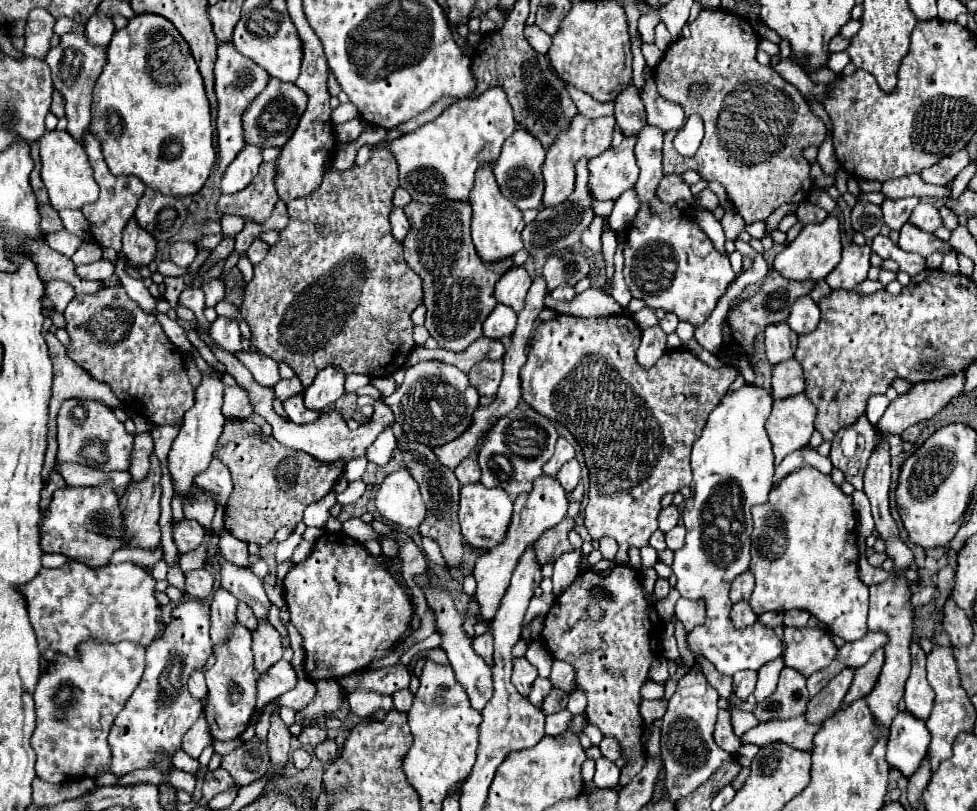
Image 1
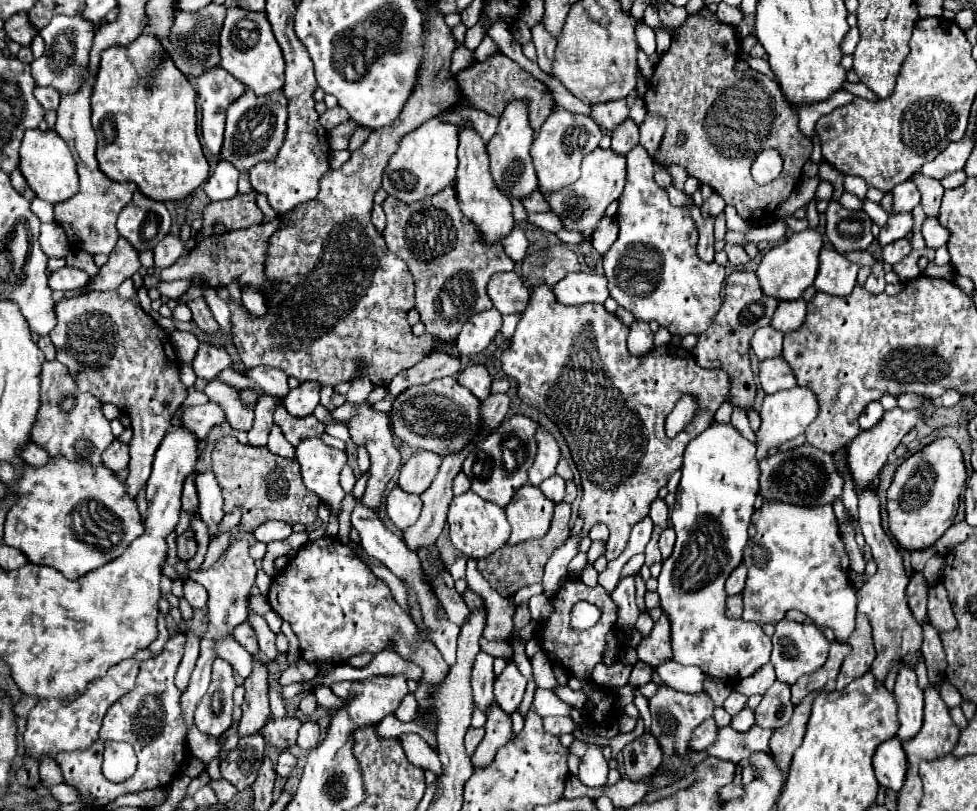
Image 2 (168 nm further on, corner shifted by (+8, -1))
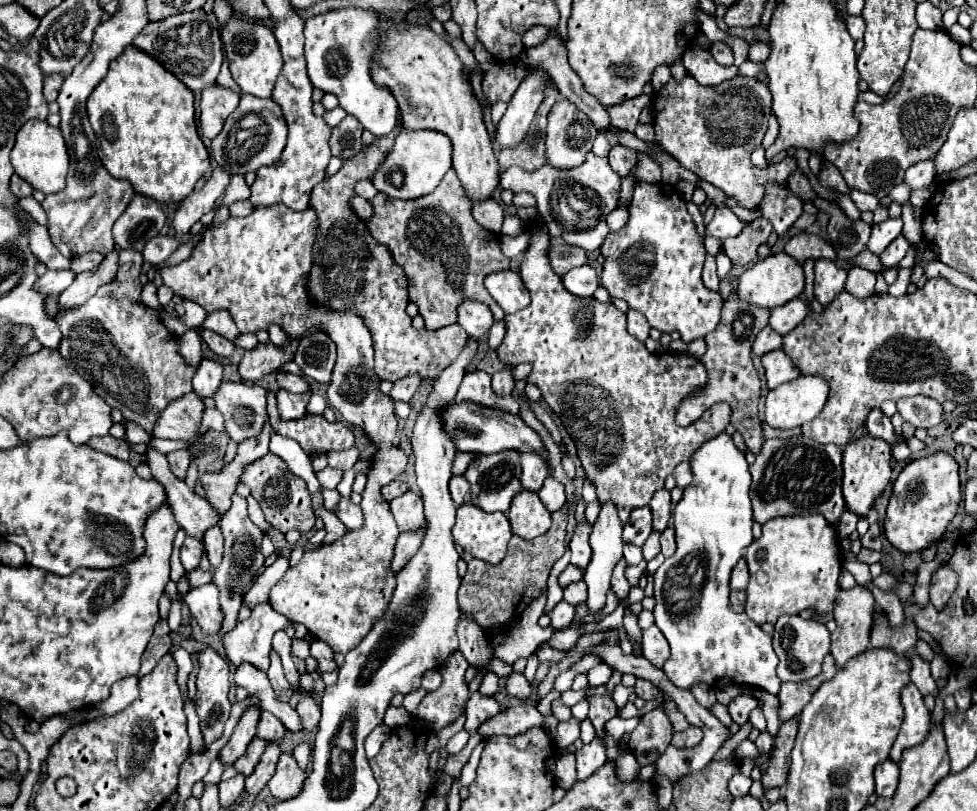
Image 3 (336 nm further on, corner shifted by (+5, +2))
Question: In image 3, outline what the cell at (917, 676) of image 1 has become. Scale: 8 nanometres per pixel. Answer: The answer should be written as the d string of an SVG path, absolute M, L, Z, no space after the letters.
M910 682L900 692L900 696L902 696L902 706L904 706L906 716L904 716L900 734L892 746L892 752L890 752L890 758L896 762L900 762L904 748L920 744L930 730L930 712L924 706L924 700L922 700L922 694L918 692L918 688Z

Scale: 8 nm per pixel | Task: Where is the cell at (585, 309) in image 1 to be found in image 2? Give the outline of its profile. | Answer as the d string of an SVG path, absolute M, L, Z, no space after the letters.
M515 271L495 273L487 285L487 291L495 309L503 315L523 313L529 303L529 289L521 283L521 277Z

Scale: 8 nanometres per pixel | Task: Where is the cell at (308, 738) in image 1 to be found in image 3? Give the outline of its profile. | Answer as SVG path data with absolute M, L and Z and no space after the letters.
M262 710L260 722L258 722L258 738L266 740L266 742L280 742L286 732L288 732L288 728L276 716Z

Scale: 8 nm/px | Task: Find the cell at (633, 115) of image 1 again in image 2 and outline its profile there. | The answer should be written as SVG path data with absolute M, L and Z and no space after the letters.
M633 119L623 121L611 133L611 151L615 151L617 155L627 155L637 143L639 143L639 127L633 123Z

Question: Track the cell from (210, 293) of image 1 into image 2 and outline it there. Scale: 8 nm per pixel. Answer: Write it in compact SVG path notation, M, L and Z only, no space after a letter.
M195 299L195 301L187 301L191 313L193 313L193 321L197 323L197 327L207 333L207 335L215 335L219 331L219 325L211 313L211 309L207 307L205 299Z

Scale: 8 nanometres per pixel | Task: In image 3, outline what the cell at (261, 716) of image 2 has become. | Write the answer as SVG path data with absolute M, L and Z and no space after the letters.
M260 706L258 708L246 708L246 714L242 714L232 738L228 740L228 744L220 752L220 758L226 766L230 766L234 760L238 760L242 756L242 752L246 750L246 746L256 736L258 716L260 716Z

